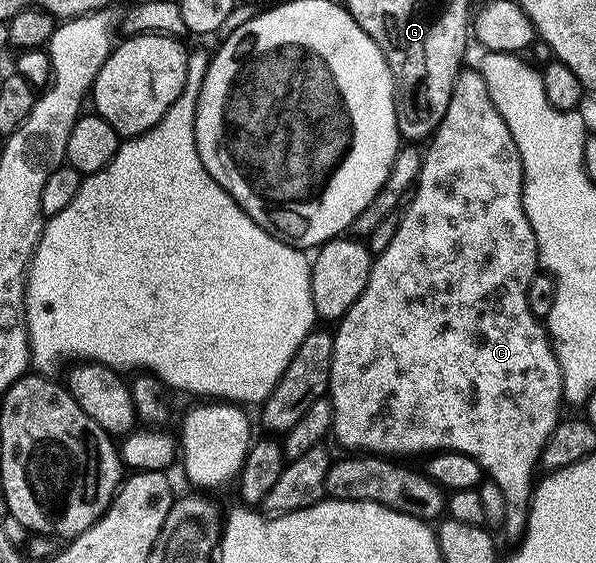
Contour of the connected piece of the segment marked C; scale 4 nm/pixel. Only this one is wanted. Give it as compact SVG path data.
M463 71L460 74L454 85L452 103L448 103L448 115L428 148L424 153L422 174L418 177L418 184L409 202L410 210L408 205L402 213L402 222L396 231L396 239L392 239L392 247L377 254L364 295L360 295L352 311L348 311L348 315L341 319L337 326L339 329L334 333L332 383L328 394L334 408L332 433L335 438L338 436L339 443L346 451L354 455L410 459L406 457L425 458L435 453L463 453L476 459L483 474L493 485L500 487L500 491L504 491L504 500L510 497L509 501L514 501L514 533L518 533L518 529L524 529L522 521L528 523L530 518L530 503L536 488L534 472L539 472L544 447L548 439L552 439L552 431L556 431L563 416L564 390L562 368L554 354L547 326L536 315L532 315L528 307L528 287L532 279L539 276L540 266L536 235L524 207L524 163L520 159L520 147L516 147L516 139L512 139L512 131L508 131L504 115L496 111L496 103L492 103L492 95L488 95L488 83L484 83L481 72Z

